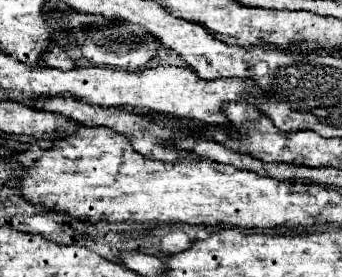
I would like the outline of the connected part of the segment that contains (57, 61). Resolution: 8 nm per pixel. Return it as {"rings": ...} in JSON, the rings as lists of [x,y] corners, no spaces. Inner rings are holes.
{"rings":[[[52,43],[50,47],[48,47],[48,51],[44,53],[44,63],[48,65],[48,67],[56,67],[56,69],[72,69],[74,67],[74,63],[72,63],[72,59],[64,53],[64,49],[60,47],[60,45],[56,45],[56,43]]]}

